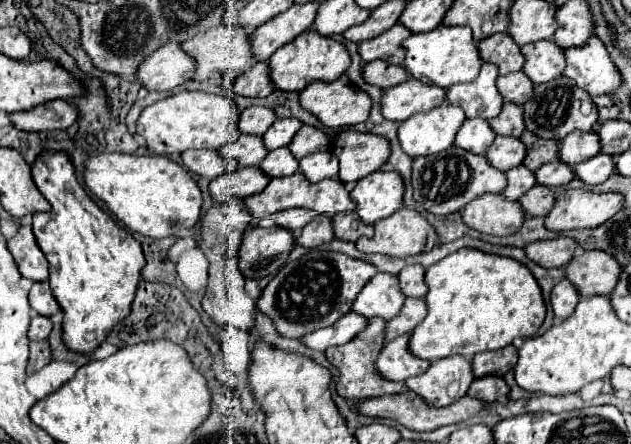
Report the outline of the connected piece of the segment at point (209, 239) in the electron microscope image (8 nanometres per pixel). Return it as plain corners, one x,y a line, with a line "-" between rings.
231,198
227,204
215,204
203,214
203,228
201,228
201,252
209,260
209,284
203,296
203,310
215,324
231,324
241,330
249,330
255,324
255,310
253,300
245,294
243,284
245,278
239,272
239,244
241,238
251,224
253,216
249,214
247,206
243,206
241,198

